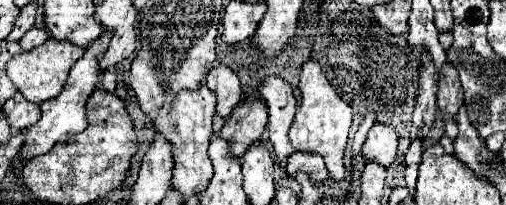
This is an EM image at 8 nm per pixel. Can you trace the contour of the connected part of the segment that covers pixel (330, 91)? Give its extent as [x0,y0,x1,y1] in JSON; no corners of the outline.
[289,59,353,181]

